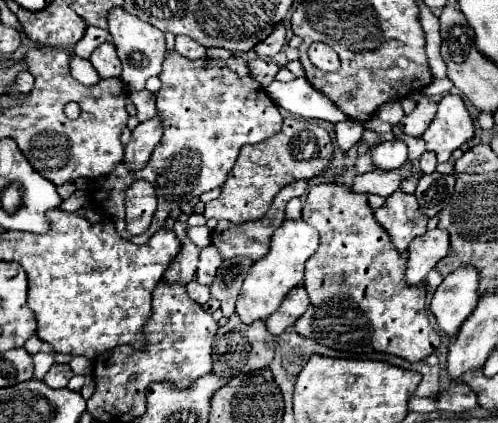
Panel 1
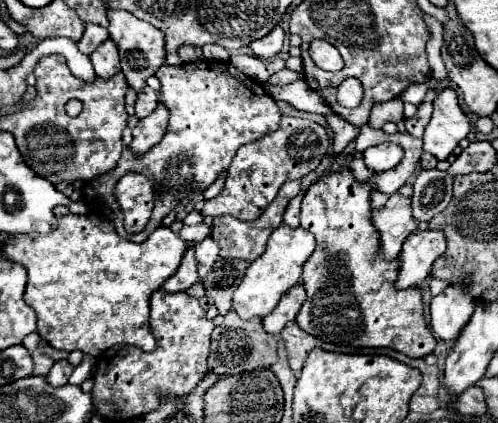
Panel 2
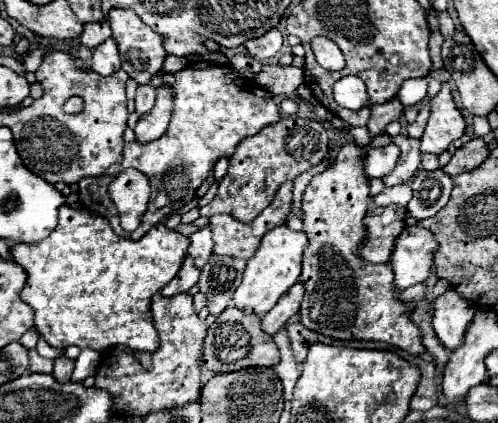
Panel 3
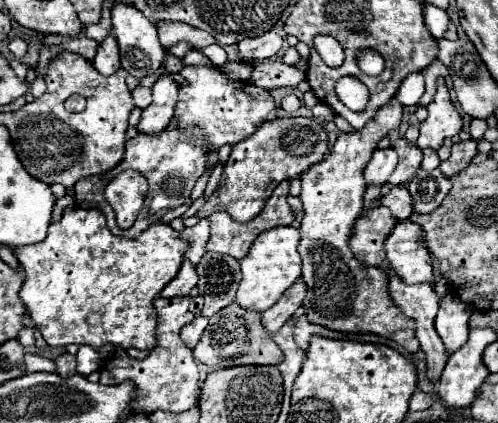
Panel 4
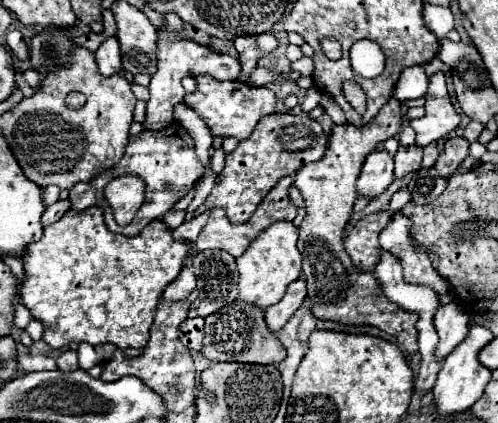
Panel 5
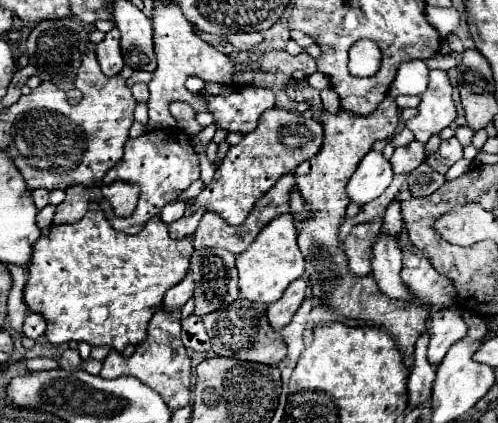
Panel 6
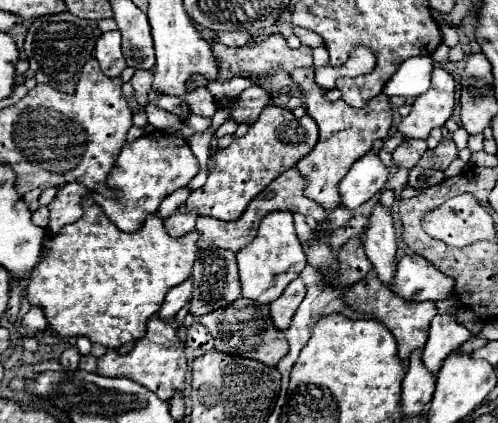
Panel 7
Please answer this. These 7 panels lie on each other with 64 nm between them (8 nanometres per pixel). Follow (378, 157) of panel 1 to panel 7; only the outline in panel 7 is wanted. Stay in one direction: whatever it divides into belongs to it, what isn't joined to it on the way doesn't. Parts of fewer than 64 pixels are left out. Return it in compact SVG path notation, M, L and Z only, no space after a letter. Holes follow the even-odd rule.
M370 150L364 158L356 160L350 172L340 182L342 206L348 210L356 210L364 202L368 202L374 194L378 194L388 182L390 172L378 158L376 150Z

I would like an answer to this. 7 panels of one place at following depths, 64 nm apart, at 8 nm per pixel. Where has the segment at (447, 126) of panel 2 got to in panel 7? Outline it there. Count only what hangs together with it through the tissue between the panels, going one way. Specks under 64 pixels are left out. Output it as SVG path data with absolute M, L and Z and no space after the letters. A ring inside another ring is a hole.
M440 66L432 70L432 86L416 98L410 116L406 116L398 132L406 138L426 140L434 128L442 128L454 110L454 78Z

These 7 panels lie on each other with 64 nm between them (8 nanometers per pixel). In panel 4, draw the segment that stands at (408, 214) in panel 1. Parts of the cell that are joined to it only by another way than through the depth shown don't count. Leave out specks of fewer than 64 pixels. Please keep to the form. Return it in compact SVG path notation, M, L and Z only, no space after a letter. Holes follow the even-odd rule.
M374 206L364 210L364 214L356 220L354 234L352 234L352 252L354 256L364 262L378 266L384 262L384 240L392 232L394 224L398 222L396 216L392 216L390 208L386 206Z

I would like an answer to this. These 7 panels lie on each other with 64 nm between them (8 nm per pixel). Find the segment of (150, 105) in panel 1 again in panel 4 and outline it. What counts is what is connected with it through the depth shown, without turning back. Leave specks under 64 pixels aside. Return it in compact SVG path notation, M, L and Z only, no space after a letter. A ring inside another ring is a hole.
M136 86L136 90L134 90L132 96L134 96L136 108L140 108L140 110L144 110L144 108L148 108L148 106L152 104L152 90L150 90L150 88Z

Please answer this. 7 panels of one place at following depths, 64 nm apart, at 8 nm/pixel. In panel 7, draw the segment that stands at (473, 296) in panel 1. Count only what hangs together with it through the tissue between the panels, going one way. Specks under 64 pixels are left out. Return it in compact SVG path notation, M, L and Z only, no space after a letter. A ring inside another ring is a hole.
M436 314L428 330L428 342L422 352L422 362L430 372L438 372L444 358L460 348L472 334L452 314Z

